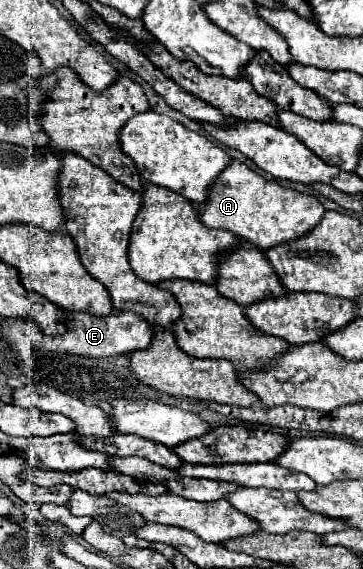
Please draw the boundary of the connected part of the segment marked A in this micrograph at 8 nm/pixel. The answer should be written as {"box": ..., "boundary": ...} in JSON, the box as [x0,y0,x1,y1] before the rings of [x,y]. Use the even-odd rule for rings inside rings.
{"box":[199,160,325,250],"boundary":[[[231,160],[229,166],[215,178],[207,190],[207,200],[199,206],[199,218],[205,226],[227,230],[261,250],[307,234],[323,214],[325,208],[315,196],[265,180],[239,160]]]}

